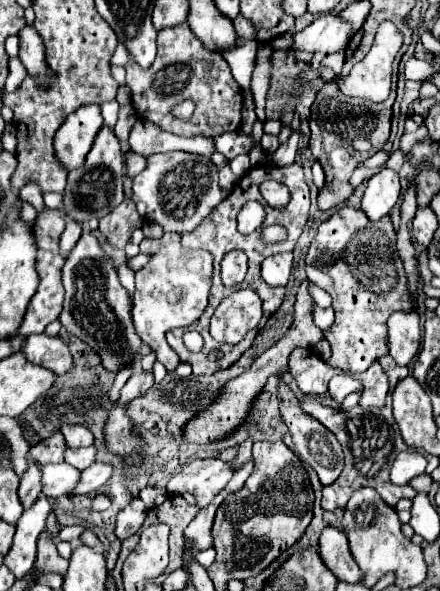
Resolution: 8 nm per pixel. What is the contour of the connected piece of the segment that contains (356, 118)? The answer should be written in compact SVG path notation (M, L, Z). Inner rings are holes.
M326 82L324 88L318 92L312 114L310 114L310 152L322 164L326 172L326 186L318 194L320 210L330 210L336 204L344 204L350 198L352 188L348 184L354 168L358 162L376 154L390 136L390 116L392 116L392 102L394 92L388 100L374 104L362 98L348 98L340 94L338 82Z

